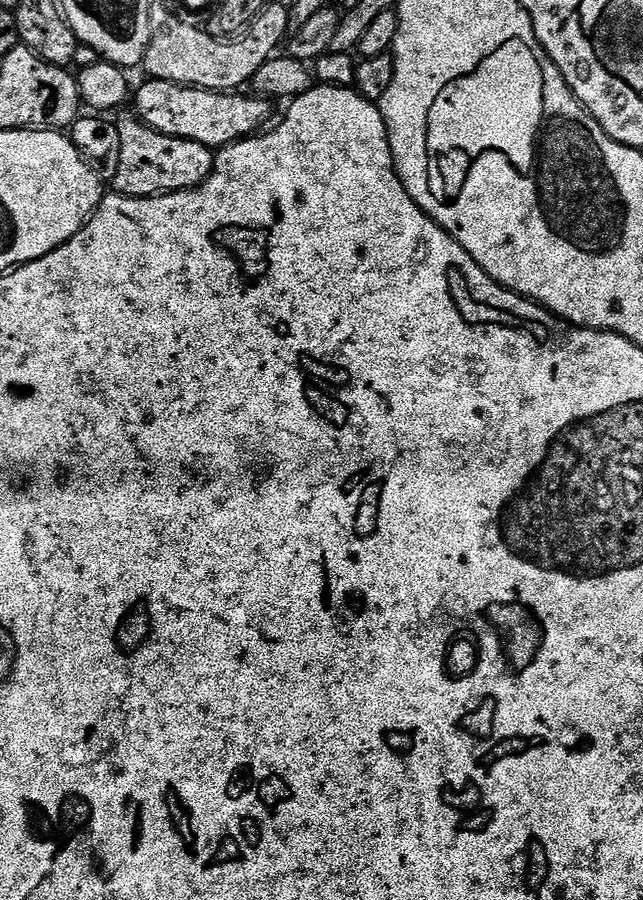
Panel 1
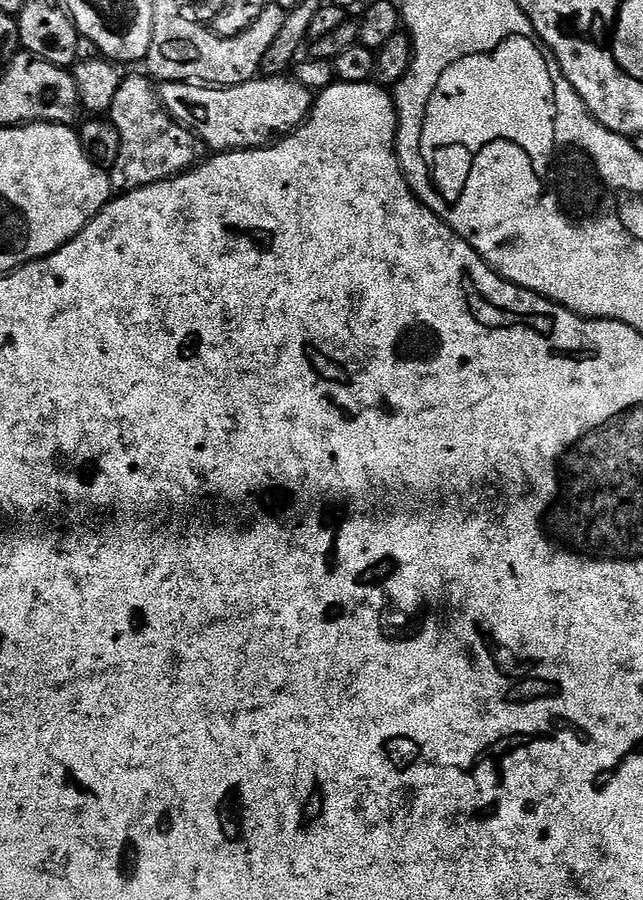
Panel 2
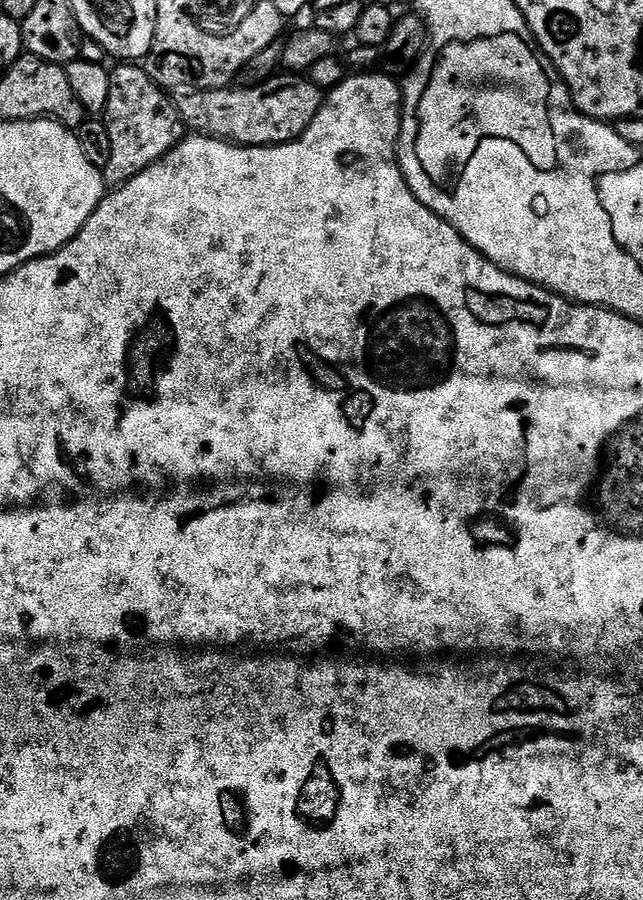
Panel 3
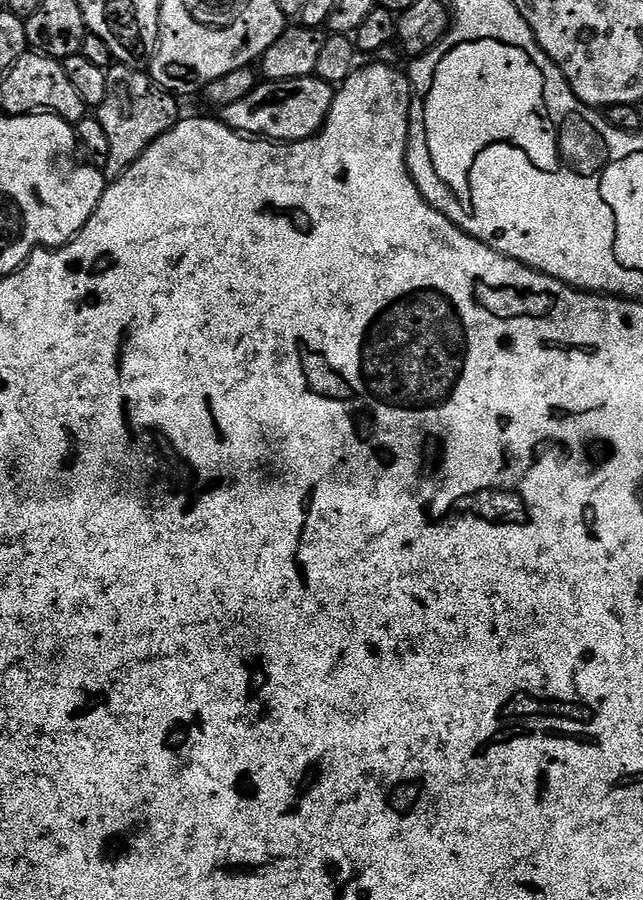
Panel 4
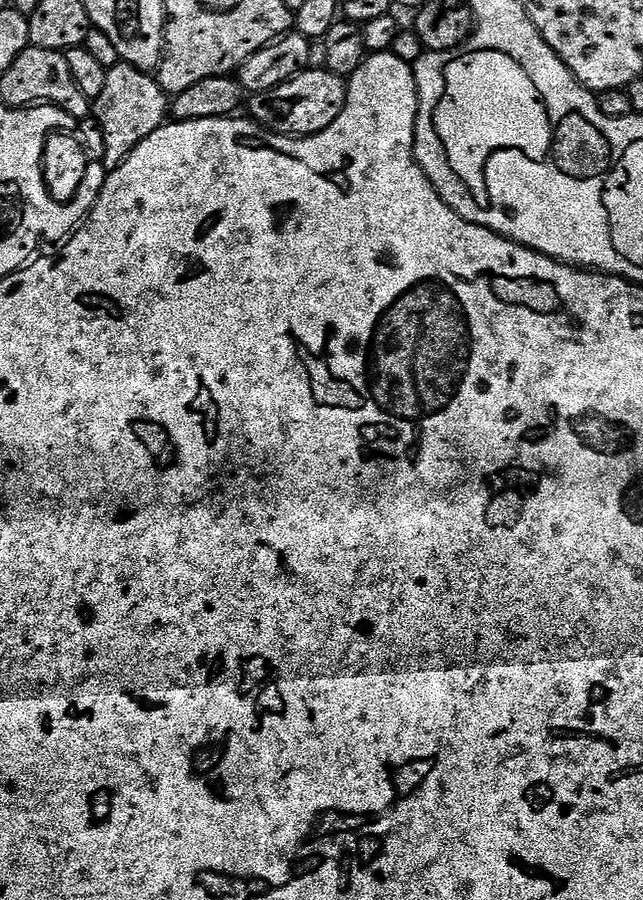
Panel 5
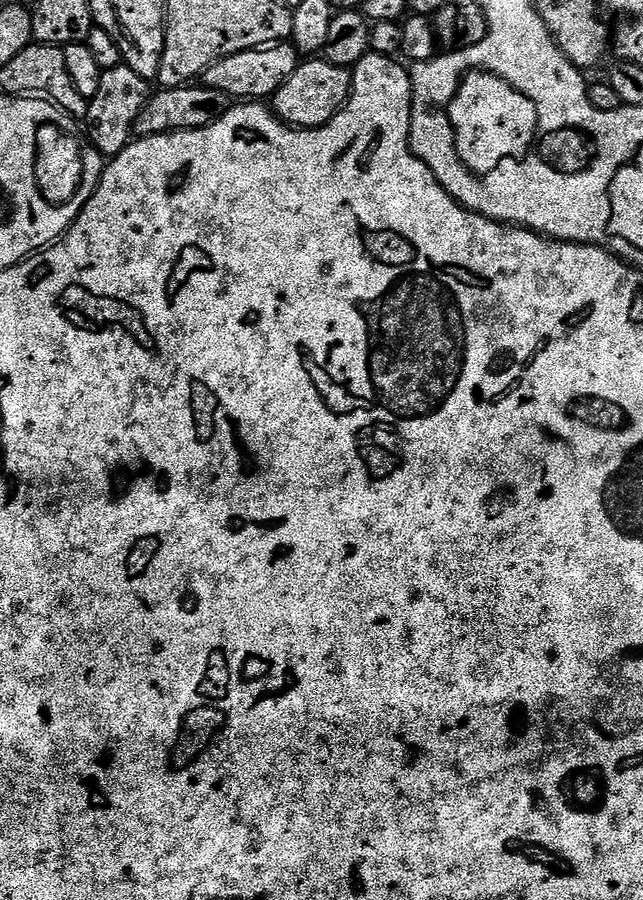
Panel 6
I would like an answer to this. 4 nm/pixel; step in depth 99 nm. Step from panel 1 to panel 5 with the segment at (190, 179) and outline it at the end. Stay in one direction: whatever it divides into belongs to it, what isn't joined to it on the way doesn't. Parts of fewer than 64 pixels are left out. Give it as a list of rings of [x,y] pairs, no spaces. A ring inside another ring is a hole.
[[[126,63],[108,69],[102,94],[91,101],[90,116],[101,128],[105,143],[103,165],[105,169],[117,168],[154,130],[165,124],[170,116],[170,96],[162,90],[155,75],[143,72]]]

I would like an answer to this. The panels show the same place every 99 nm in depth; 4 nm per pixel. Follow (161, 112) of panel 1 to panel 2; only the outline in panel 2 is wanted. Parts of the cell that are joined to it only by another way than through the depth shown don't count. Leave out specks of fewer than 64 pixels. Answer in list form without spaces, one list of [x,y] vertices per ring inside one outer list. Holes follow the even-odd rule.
[[[287,75],[247,80],[229,88],[164,82],[159,85],[158,95],[172,119],[216,154],[262,148],[295,132],[314,103],[314,93]]]

